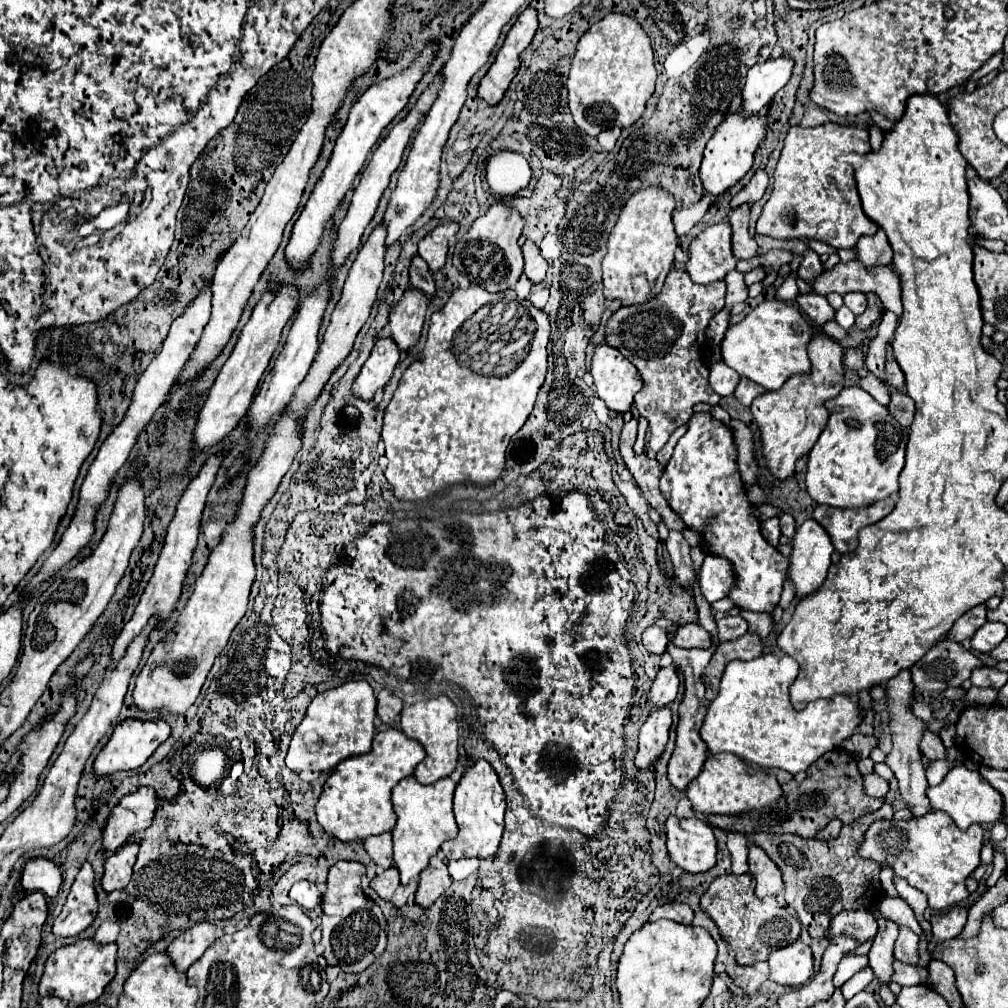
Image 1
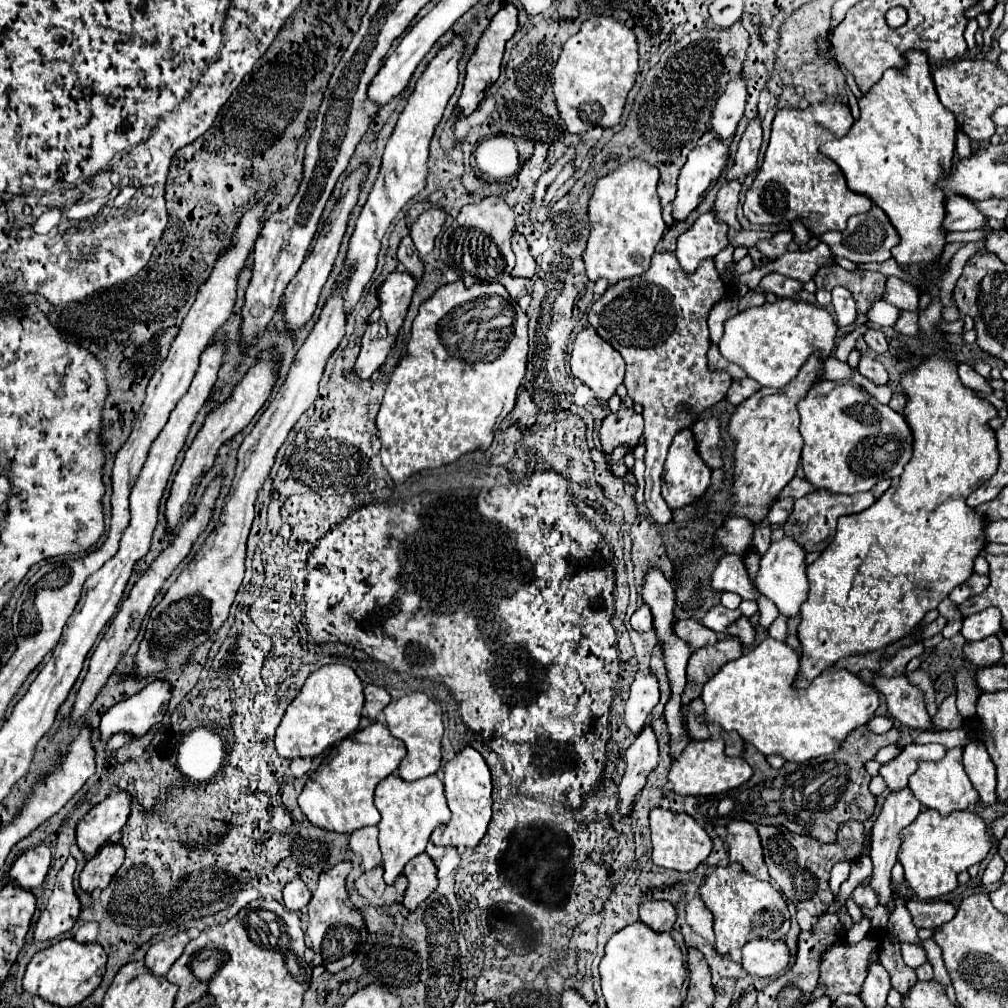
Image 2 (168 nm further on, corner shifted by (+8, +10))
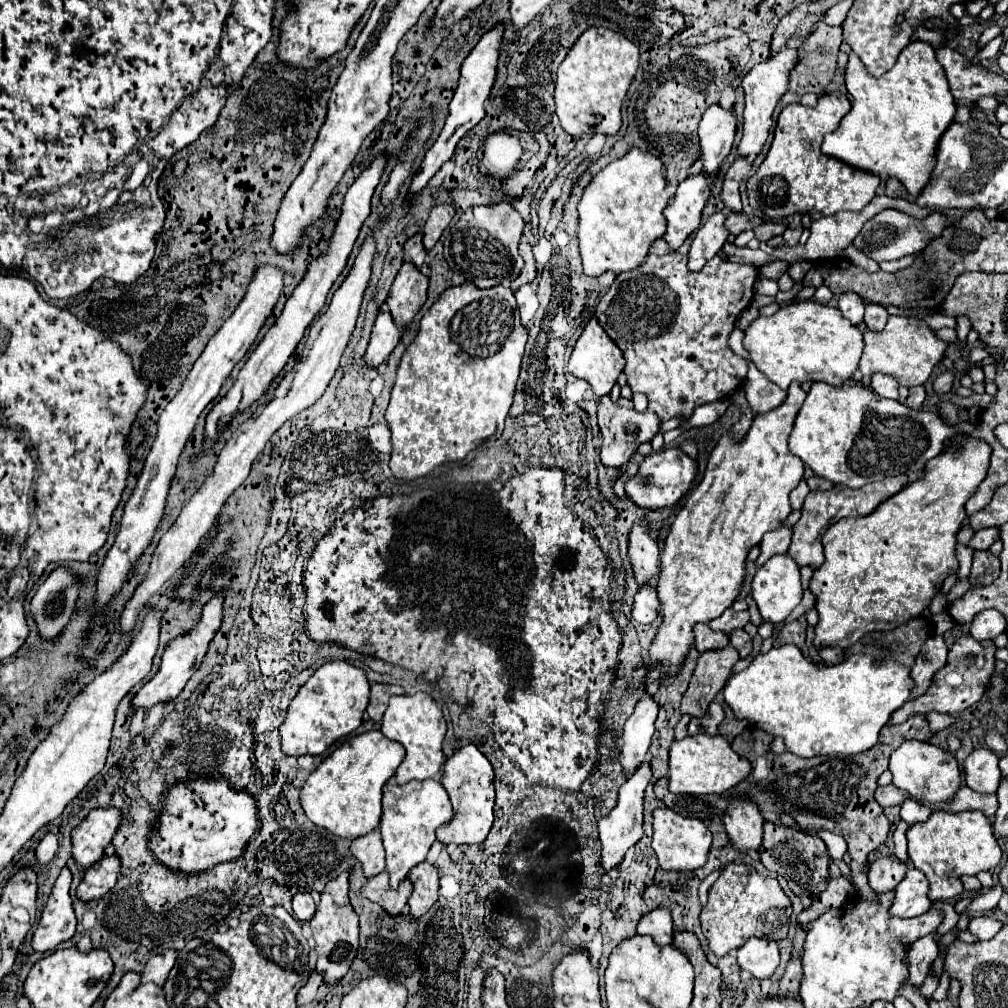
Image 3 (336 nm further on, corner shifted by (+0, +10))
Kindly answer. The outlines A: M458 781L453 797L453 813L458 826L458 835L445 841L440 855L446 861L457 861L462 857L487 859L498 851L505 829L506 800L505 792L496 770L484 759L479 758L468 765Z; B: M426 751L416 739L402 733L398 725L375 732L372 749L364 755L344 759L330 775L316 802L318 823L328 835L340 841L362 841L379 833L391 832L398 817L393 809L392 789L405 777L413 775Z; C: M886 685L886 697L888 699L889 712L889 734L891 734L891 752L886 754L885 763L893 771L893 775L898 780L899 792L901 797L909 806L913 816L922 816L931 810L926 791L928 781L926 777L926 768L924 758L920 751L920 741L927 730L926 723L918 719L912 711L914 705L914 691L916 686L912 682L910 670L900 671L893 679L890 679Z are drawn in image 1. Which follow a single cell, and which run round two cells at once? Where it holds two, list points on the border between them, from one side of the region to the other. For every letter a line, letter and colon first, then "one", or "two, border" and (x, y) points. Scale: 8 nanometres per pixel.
A: one
B: one
C: one

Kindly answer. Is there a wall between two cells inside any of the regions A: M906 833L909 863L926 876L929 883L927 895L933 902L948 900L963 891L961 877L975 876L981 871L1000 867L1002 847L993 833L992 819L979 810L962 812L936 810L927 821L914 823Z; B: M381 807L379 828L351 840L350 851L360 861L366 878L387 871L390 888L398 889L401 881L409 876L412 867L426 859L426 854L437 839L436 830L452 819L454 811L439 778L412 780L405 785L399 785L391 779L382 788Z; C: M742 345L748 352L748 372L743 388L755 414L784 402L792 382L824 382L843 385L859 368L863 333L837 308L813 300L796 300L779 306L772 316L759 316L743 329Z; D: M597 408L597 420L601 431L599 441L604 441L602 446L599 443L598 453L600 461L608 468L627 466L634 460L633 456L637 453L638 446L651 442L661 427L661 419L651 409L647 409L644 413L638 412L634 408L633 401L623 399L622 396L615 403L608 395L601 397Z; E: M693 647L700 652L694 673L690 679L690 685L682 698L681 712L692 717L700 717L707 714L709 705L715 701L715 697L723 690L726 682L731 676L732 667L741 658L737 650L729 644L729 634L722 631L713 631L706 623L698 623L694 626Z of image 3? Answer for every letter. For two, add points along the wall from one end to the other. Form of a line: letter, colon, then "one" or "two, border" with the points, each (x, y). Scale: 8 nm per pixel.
A: one
B: two, border (379, 827), (384, 850), (385, 870)
C: two, border (748, 361), (769, 380), (786, 391)
D: one
E: two, border (729, 644), (720, 648), (704, 650), (701, 653)

